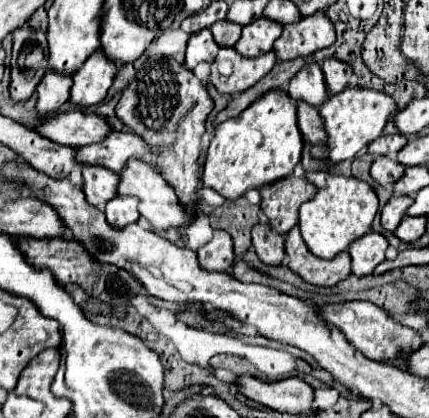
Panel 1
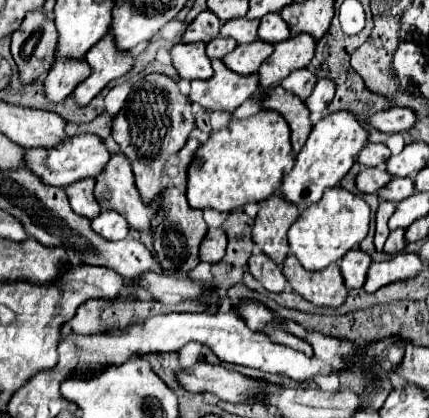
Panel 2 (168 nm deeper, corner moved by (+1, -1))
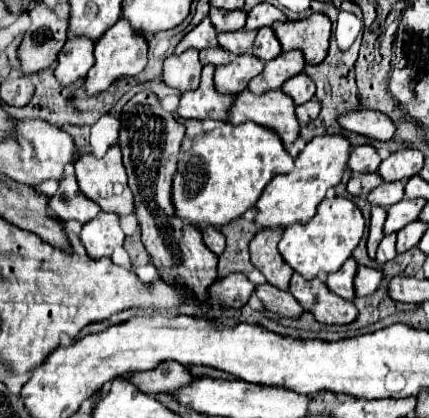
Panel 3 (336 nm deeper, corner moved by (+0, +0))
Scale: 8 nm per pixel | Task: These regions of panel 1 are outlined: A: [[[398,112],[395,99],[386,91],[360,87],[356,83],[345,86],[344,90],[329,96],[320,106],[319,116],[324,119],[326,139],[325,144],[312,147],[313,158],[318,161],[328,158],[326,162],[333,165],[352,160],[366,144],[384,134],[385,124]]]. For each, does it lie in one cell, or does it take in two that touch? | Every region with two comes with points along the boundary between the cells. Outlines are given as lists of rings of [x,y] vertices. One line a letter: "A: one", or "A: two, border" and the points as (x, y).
A: one

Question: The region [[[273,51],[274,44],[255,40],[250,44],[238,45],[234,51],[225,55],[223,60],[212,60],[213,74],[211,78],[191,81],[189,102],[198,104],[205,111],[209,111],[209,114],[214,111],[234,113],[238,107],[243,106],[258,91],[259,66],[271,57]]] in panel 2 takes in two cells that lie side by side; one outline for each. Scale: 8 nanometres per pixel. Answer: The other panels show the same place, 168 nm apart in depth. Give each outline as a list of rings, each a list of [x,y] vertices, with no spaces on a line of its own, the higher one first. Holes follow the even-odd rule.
[[[255,40],[253,43],[238,45],[231,53],[223,57],[223,63],[238,75],[251,75],[259,72],[259,66],[274,51],[274,44]]]
[[[212,60],[213,74],[207,80],[191,81],[191,91],[189,91],[189,102],[198,104],[200,107],[213,113],[214,111],[229,111],[234,113],[236,109],[246,103],[253,94],[258,91],[258,73],[251,75],[238,75],[231,72],[222,60]]]

